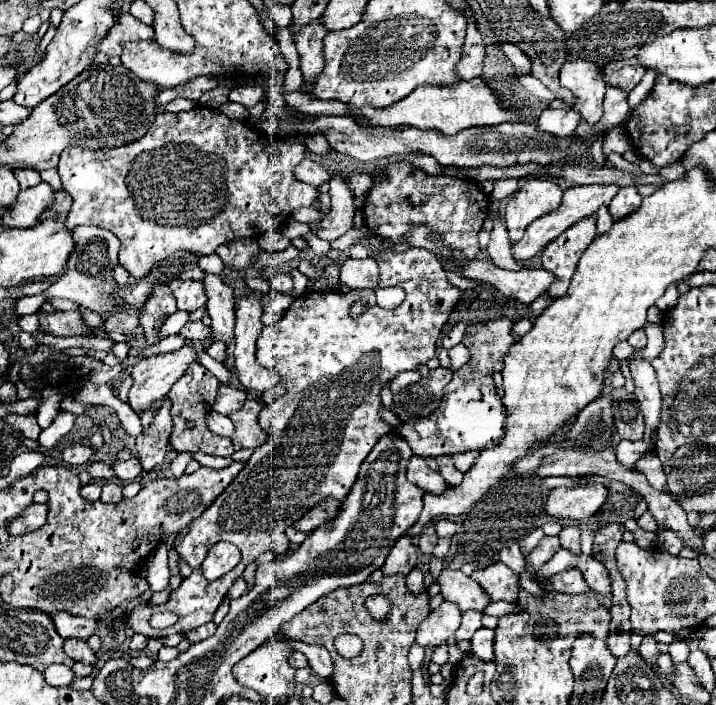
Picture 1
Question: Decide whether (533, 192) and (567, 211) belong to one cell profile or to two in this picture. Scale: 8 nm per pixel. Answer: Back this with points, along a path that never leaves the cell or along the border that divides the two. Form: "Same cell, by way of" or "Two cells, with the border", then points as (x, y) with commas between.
Two cells, with the border (512, 244), (523, 238), (525, 229), (533, 221), (557, 209), (561, 204), (564, 191)

